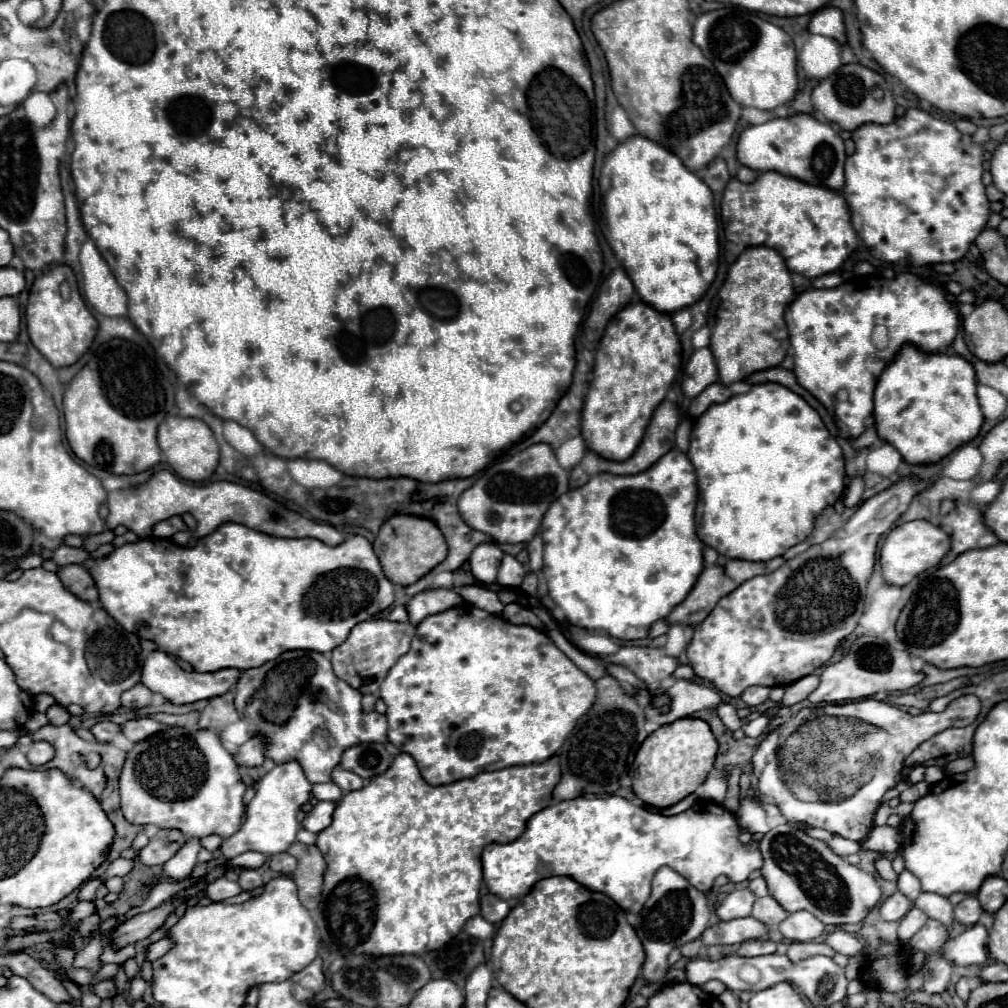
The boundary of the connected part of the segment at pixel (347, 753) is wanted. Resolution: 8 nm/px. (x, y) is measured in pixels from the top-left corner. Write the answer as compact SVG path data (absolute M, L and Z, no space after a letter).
M359 743L343 751L341 767L357 773L363 779L373 779L385 773L393 757L387 753L383 743Z

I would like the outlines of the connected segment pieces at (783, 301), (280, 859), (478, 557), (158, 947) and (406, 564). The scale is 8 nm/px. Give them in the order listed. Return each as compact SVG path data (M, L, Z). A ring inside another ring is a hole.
M769 247L745 249L731 265L719 297L721 307L717 311L709 347L715 355L721 383L731 385L755 371L781 365L789 351L789 331L783 313L795 299L795 289L783 257Z
M277 853L277 855L273 855L273 857L269 859L269 867L271 867L273 871L277 871L277 873L289 875L289 873L295 871L297 859L295 859L293 855L289 855L289 853Z
M481 543L477 545L477 549L473 549L469 557L471 573L479 583L491 585L497 579L497 569L501 565L501 559L503 559L503 551L499 549L497 543Z
M161 937L159 941L152 943L148 946L146 950L146 960L153 962L157 959L157 957L161 957L167 949L169 949L169 945L171 945L171 941L167 939L167 937Z
M393 515L389 517L375 541L373 541L375 553L383 565L385 577L397 585L411 585L429 571L433 571L445 557L447 557L447 545L443 533L433 525L433 521L417 515Z

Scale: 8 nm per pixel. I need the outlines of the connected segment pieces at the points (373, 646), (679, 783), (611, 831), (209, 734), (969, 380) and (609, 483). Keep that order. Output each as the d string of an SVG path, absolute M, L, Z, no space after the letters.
M369 619L357 623L349 637L331 651L331 663L337 677L341 677L347 685L357 689L359 693L379 693L379 687L387 675L387 671L395 665L395 661L409 651L411 639L415 635L415 625L411 623L393 623L387 619Z
M685 717L669 725L661 725L639 747L637 757L629 769L633 779L633 793L649 807L665 809L687 795L691 795L713 769L717 755L717 741L703 719Z
M617 795L591 798L579 796L571 801L549 805L543 811L535 813L519 839L511 843L487 845L483 849L483 879L493 895L499 895L501 899L509 901L525 897L533 889L533 885L545 877L567 875L573 877L583 887L587 887L589 891L605 893L623 911L639 913L651 895L651 879L655 871L663 865L681 873L681 877L685 877L699 891L709 891L719 875L727 875L733 883L749 879L753 871L761 869L763 859L757 849L757 843L741 845L737 837L739 837L737 819L733 817L731 811L713 801L695 803L691 809L679 815L665 817L661 813L633 805L631 801Z
M163 727L163 731L139 741L127 753L121 777L119 777L119 793L121 793L121 811L123 817L133 825L157 825L161 829L179 829L187 837L207 837L219 835L223 839L237 833L241 827L243 793L245 785L239 775L239 765L235 757L223 747L219 731L215 729L185 729L185 727Z
M905 345L885 367L875 389L875 427L907 463L935 463L959 445L971 441L983 423L977 403L977 379L969 361L949 353L923 353Z
M671 449L669 453L665 453L665 457L661 457L657 463L653 463L649 469L645 469L645 473L637 473L637 475L599 473L599 475L591 477L583 487L571 489L569 493L565 493L565 497L559 497L557 501L553 501L553 505L549 505L549 509L545 511L545 517L541 521L541 537L545 543L543 575L551 575L547 579L549 595L563 609L567 621L575 627L607 633L621 641L645 639L649 635L651 625L657 619L667 617L687 597L687 593L693 589L699 573L703 571L703 543L699 541L699 537L695 533L695 501L697 501L697 475L693 473L693 465L691 465L689 457L685 453L681 453L679 449Z

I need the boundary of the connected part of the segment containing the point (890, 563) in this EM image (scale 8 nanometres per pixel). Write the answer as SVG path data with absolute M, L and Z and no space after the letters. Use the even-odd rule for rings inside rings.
M909 521L897 525L895 529L889 531L879 551L879 563L881 563L881 573L885 583L897 587L907 585L913 577L917 577L925 569L939 565L939 561L949 551L949 545L951 545L949 535L929 521Z

